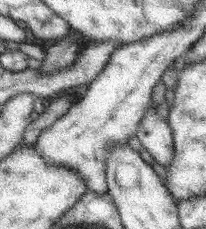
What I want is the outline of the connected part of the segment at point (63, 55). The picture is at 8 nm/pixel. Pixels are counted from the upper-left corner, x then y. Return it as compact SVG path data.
M74 32L49 46L45 51L43 66L39 69L42 73L54 73L66 69L77 62L77 55L81 51L83 34Z

